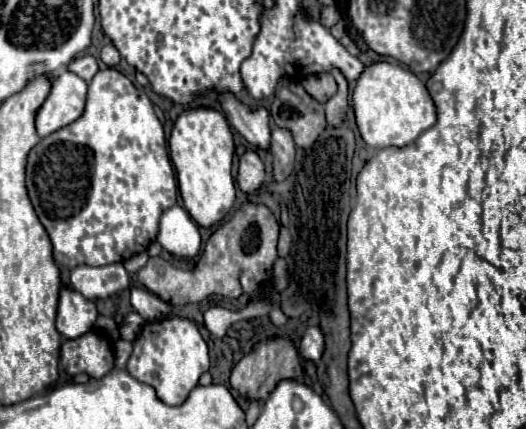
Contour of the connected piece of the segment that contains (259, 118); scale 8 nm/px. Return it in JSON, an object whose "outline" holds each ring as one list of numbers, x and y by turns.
{"outline":[[223,94,221,106,231,126,259,152,269,150,269,112,265,108,249,108,241,104,233,94]]}

